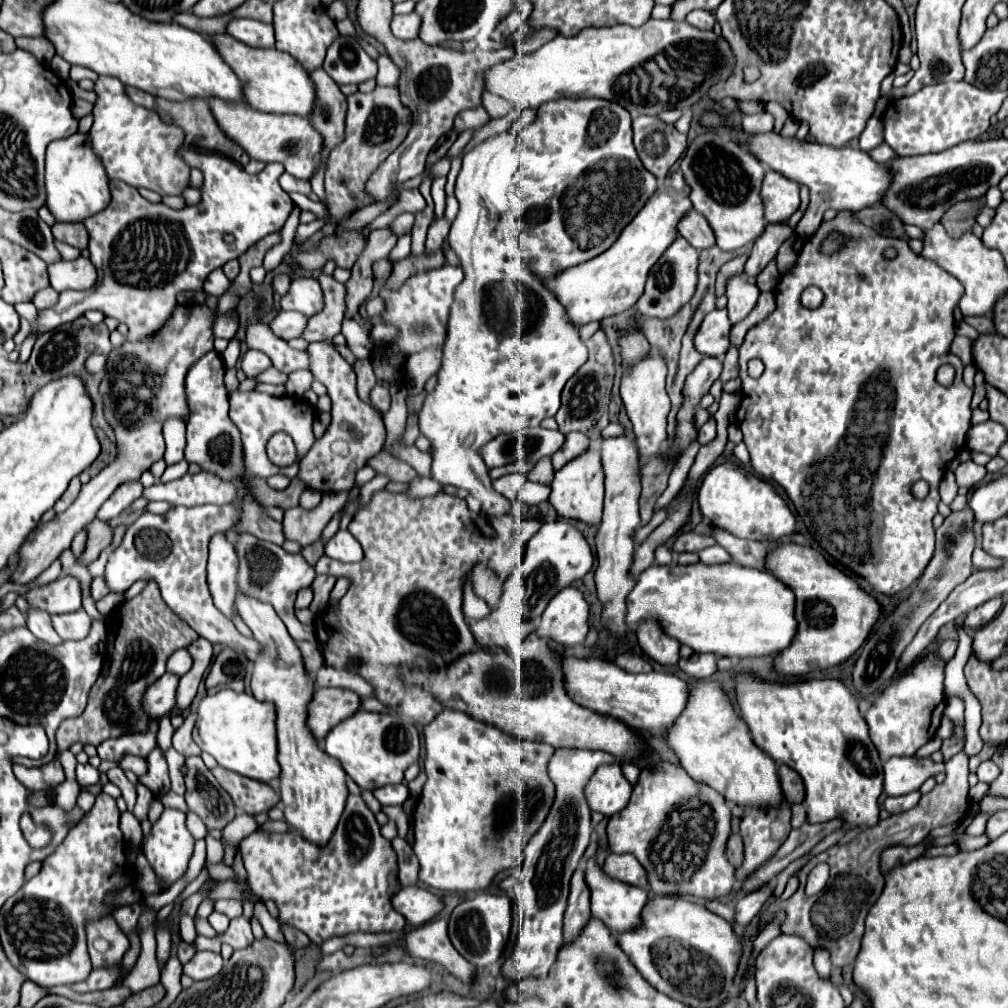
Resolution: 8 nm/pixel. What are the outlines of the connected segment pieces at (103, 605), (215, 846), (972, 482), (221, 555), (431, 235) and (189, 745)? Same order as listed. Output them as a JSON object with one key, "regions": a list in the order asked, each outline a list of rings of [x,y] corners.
{"regions":[[[[108,594],[108,596],[104,596],[102,600],[98,600],[96,606],[100,608],[102,616],[106,616],[106,614],[110,614],[120,602],[122,602],[122,594]]],[[[208,834],[206,844],[208,844],[208,860],[210,862],[220,862],[222,860],[222,844],[220,844],[220,840],[216,840],[216,838],[212,838]]],[[[968,460],[968,462],[962,462],[962,464],[956,468],[954,474],[956,474],[958,486],[972,488],[972,486],[978,486],[988,472],[986,472],[984,466],[978,466],[974,460]]],[[[216,534],[210,540],[210,558],[208,558],[208,588],[214,600],[214,606],[232,620],[234,616],[234,596],[236,596],[236,572],[238,556],[232,548],[232,542],[224,534]]],[[[444,218],[436,220],[434,224],[430,224],[430,228],[428,228],[428,240],[426,240],[426,252],[438,250],[442,246],[444,238],[448,236],[448,230],[450,230],[450,224]]],[[[190,712],[186,718],[184,718],[184,724],[174,732],[174,748],[182,754],[182,756],[196,756],[200,754],[200,748],[196,746],[196,742],[190,738],[192,734],[192,728],[194,728],[194,712]]]]}

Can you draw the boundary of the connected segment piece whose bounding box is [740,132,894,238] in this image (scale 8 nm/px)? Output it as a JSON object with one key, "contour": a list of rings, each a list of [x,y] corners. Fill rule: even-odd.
{"contour":[[[742,132],[740,142],[746,142],[750,146],[750,152],[758,160],[766,162],[772,170],[784,174],[786,178],[794,182],[808,186],[810,204],[794,230],[800,238],[808,238],[812,236],[812,232],[816,232],[816,228],[822,222],[824,210],[834,208],[834,210],[858,212],[868,206],[882,204],[888,188],[892,186],[892,178],[894,178],[892,168],[872,160],[870,154],[860,148],[852,148],[852,146],[832,148],[832,146],[822,146],[808,140],[800,142],[796,138],[782,138],[780,134],[774,134],[774,132],[766,132],[760,136],[748,136]]]}

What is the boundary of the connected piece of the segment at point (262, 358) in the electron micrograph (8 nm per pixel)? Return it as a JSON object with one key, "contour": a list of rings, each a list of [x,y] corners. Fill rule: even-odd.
{"contour":[[[248,350],[244,356],[242,356],[242,362],[240,362],[240,368],[244,370],[244,374],[250,378],[258,376],[260,372],[264,372],[272,362],[268,360],[268,356],[264,352],[256,352],[256,350]]]}

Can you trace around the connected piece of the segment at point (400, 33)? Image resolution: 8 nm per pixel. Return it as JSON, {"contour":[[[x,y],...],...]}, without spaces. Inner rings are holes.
{"contour":[[[416,12],[406,14],[406,16],[394,16],[392,18],[392,34],[400,40],[414,40],[418,38],[418,28],[420,28],[420,16]]]}

